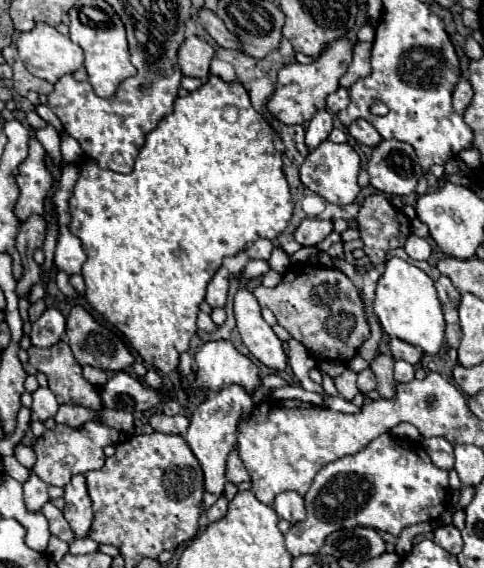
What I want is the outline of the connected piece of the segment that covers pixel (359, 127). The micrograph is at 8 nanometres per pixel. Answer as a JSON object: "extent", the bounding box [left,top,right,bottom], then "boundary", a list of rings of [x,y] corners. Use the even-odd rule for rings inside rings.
{"extent":[348,119,382,147],"boundary":[[[356,119],[356,121],[352,121],[352,125],[348,127],[348,133],[350,133],[358,143],[370,145],[370,147],[376,147],[376,145],[382,141],[380,133],[378,133],[366,119]]]}

